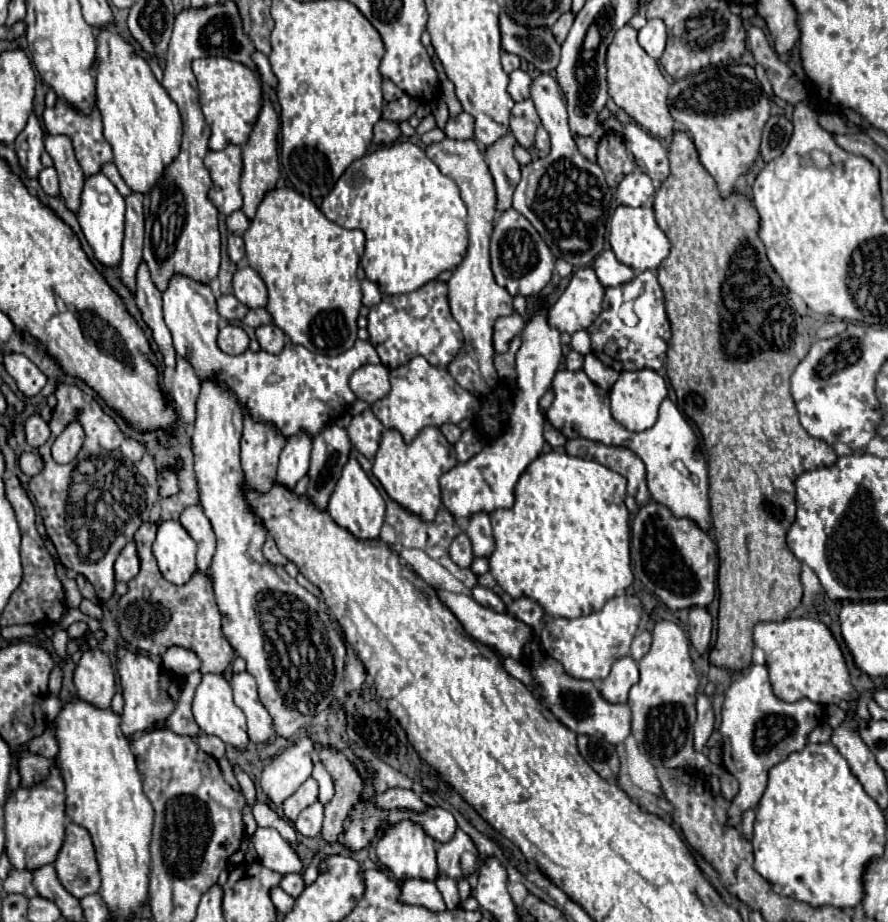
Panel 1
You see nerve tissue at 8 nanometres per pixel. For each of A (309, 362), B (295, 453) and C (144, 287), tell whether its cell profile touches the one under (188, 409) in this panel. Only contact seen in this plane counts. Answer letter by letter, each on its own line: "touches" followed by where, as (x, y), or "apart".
A: touches (190, 364)
B: apart
C: touches (174, 363)

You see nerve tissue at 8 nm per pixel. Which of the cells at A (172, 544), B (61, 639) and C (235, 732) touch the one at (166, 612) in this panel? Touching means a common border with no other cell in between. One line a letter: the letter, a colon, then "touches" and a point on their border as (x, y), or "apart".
A: touches (158, 565)
B: apart
C: touches (215, 673)

